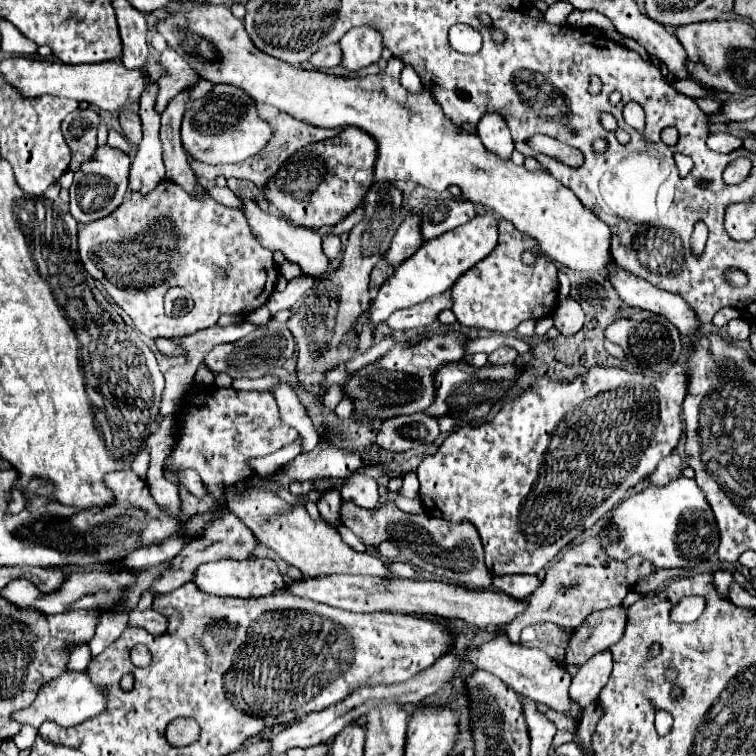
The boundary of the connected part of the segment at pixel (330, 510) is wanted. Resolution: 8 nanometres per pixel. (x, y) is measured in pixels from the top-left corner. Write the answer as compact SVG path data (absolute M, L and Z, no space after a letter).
M332 490L328 492L328 496L322 496L320 502L318 502L318 510L320 510L320 516L334 528L342 526L342 520L340 520L340 508L342 508L342 496L338 490Z

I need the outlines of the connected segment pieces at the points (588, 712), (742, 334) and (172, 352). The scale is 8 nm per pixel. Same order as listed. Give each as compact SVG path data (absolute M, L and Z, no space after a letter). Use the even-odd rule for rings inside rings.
M598 701L592 702L592 704L584 710L584 715L582 716L580 725L577 728L577 734L582 739L582 746L591 755L594 755L591 737L595 732L601 714L602 709Z
M734 318L734 320L730 320L726 332L732 340L744 340L750 336L750 324L744 318Z
M156 340L158 350L164 352L166 356L186 356L186 350L180 348L174 340Z

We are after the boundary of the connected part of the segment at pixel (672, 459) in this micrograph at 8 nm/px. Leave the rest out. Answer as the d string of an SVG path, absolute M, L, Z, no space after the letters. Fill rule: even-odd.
M672 452L670 456L666 456L658 464L654 474L648 478L648 484L652 484L652 486L664 486L664 484L668 484L670 480L680 476L680 466L682 466L682 458L676 452Z

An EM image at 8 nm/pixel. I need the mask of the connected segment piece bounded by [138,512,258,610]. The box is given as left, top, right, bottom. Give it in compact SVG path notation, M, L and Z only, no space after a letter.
M222 512L222 514L220 514L220 516L218 516L210 526L208 526L208 530L204 532L204 536L202 536L202 538L196 538L194 542L190 542L190 544L184 548L184 552L180 552L180 554L172 560L170 570L166 570L166 572L164 572L164 576L162 576L158 582L154 582L154 588L152 588L150 592L146 592L146 594L140 598L138 608L140 608L140 610L148 610L148 608L152 606L152 600L154 600L154 596L156 596L156 594L172 592L172 590L180 588L184 582L192 580L196 566L200 566L200 564L204 564L204 562L222 560L222 558L244 560L244 558L248 558L248 556L252 554L252 550L256 548L256 544L258 544L256 536L252 534L252 530L250 530L250 528L246 528L246 526L244 526L244 522L242 522L240 518L236 518L236 516L232 516L232 514Z

